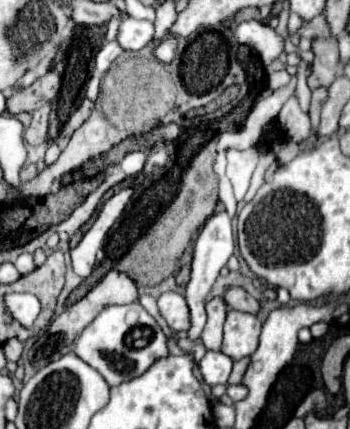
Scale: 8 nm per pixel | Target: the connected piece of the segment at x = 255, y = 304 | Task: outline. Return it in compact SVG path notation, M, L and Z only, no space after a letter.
M227 289L225 295L223 295L225 303L231 307L231 309L237 309L237 311L245 311L245 313L253 313L257 315L261 311L261 305L255 297L251 297L245 289Z

